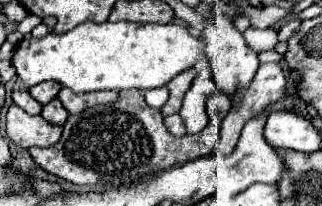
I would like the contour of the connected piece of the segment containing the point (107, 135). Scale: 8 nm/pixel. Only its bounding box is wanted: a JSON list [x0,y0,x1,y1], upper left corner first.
[29,89,231,187]

